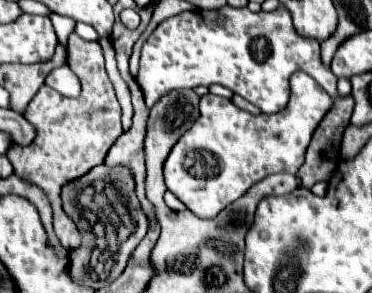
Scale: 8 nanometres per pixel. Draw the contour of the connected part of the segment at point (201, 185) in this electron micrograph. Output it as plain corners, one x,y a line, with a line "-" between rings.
305,72
291,76
289,104
275,114
253,116
227,98
215,94
201,96
201,116
179,138
165,162
165,184
193,214
215,218
265,176
277,172
297,174
313,130
331,104
333,98

